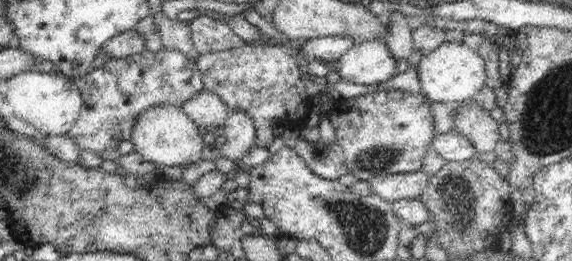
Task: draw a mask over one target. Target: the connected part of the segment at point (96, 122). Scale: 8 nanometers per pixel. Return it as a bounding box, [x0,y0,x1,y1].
[68,46,205,154]

